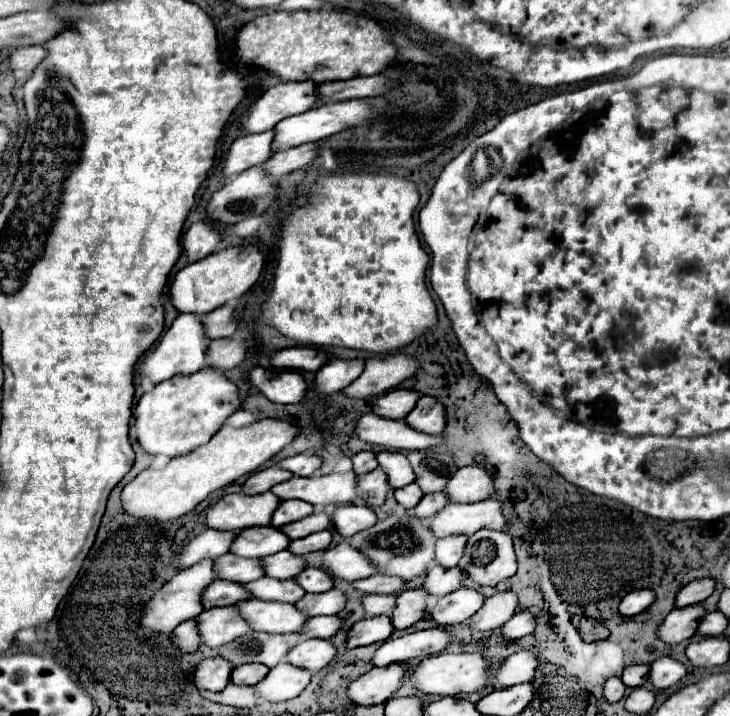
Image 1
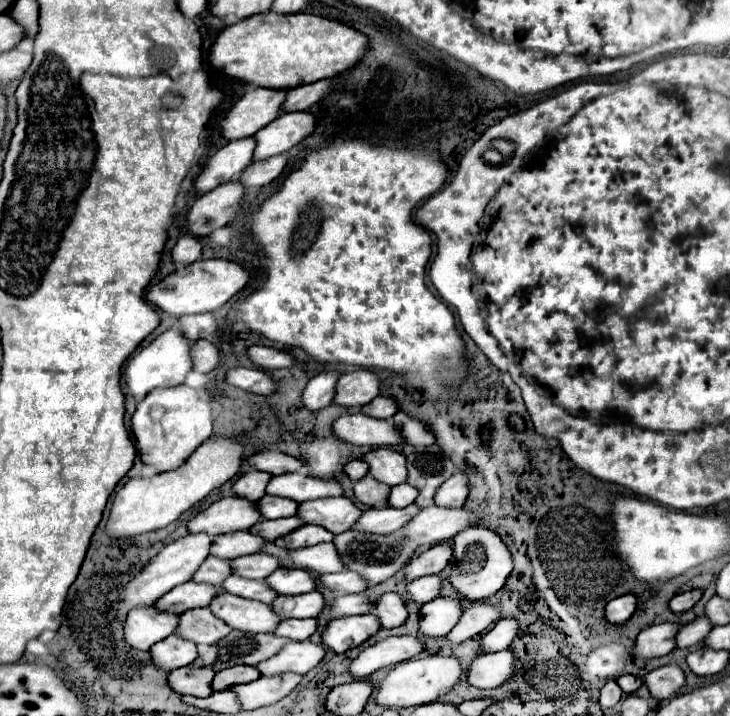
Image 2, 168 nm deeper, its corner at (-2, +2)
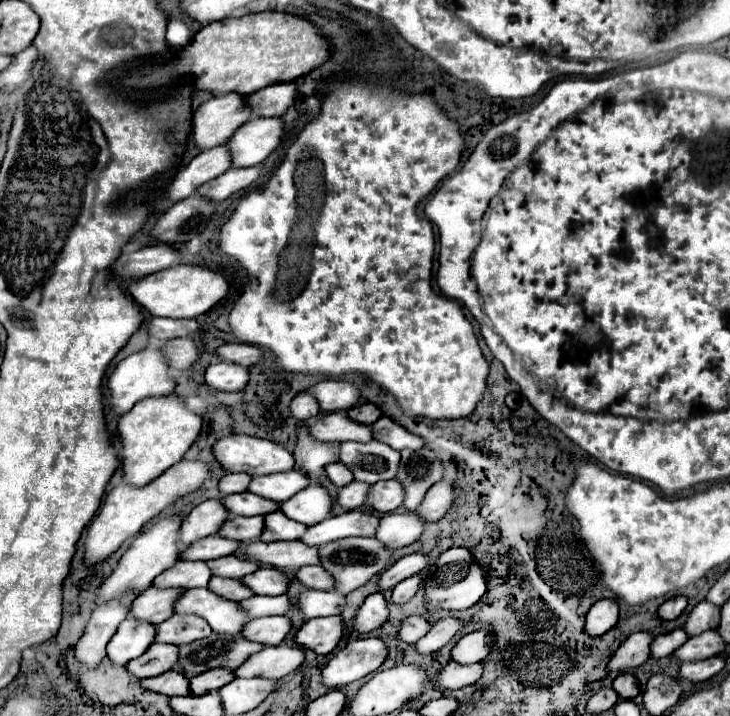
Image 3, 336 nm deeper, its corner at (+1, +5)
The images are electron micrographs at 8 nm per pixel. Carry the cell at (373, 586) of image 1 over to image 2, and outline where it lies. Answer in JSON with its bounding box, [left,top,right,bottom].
[320,572,370,594]

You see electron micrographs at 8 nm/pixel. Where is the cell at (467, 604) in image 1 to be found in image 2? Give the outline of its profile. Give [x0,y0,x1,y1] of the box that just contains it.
[420,596,462,636]

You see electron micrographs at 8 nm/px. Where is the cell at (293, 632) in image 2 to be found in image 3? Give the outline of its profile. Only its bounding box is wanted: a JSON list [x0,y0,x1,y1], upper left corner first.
[241,617,291,645]

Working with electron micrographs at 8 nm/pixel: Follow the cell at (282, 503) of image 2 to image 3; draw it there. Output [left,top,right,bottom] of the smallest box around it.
[221,491,279,517]

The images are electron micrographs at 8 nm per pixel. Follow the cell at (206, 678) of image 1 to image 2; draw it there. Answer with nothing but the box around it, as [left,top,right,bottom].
[168,666,216,696]

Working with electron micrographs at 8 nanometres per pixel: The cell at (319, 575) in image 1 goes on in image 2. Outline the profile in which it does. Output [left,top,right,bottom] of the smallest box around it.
[266,568,316,594]

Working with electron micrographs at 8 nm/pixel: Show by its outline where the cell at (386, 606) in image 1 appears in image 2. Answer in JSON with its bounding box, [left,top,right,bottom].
[332,594,376,616]

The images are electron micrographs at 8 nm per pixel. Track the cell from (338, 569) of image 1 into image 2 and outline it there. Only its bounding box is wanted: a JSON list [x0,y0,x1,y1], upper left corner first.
[290,544,346,574]

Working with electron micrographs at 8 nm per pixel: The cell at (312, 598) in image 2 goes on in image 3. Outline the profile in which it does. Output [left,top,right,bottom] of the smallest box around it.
[239,595,291,617]

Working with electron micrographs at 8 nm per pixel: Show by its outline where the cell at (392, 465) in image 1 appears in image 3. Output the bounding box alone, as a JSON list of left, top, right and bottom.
[339,439,399,485]

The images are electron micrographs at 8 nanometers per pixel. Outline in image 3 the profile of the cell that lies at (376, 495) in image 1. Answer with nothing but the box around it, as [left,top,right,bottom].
[337,481,369,511]

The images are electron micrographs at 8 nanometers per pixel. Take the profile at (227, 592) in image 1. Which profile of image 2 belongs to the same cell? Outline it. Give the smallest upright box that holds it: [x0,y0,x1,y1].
[156,580,222,614]

